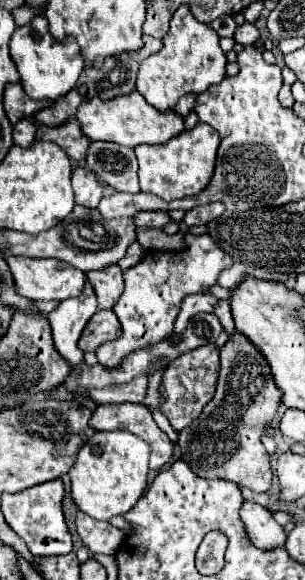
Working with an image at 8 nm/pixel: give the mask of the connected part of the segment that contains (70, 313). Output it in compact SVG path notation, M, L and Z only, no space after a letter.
M87 281L79 297L61 301L57 309L53 309L47 315L53 329L55 347L67 361L71 361L71 367L83 363L83 351L77 347L77 339L85 329L89 317L95 313L97 313L97 301L91 283Z

